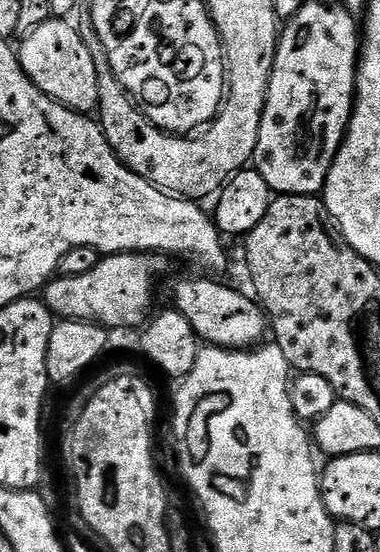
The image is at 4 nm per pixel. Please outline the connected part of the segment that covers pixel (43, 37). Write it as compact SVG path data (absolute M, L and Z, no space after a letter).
M50 18L47 22L43 22L43 26L39 26L31 35L20 41L19 59L21 68L33 79L38 90L48 94L52 100L66 104L74 112L93 114L97 112L97 103L99 102L99 78L95 70L94 49L88 48L85 45L84 38L71 25L65 23L69 22L61 18Z

